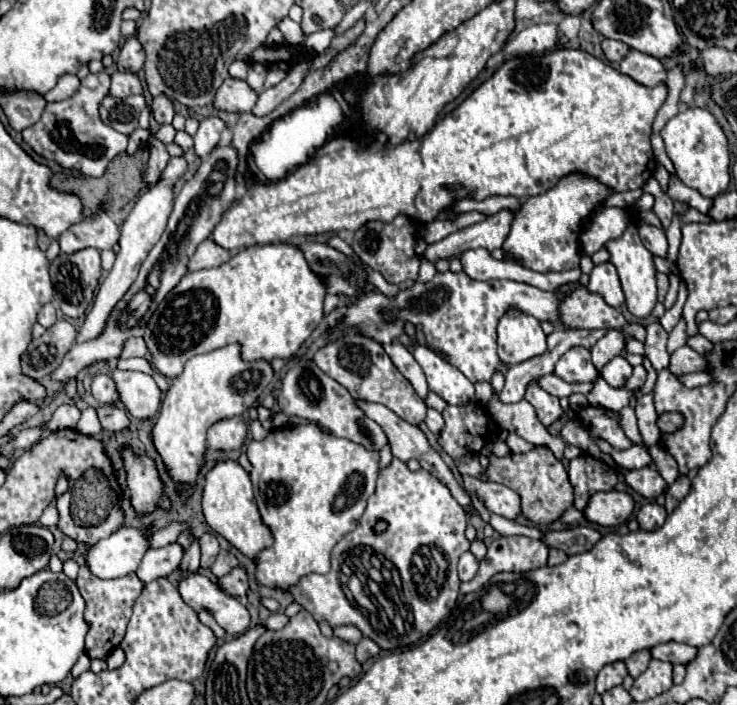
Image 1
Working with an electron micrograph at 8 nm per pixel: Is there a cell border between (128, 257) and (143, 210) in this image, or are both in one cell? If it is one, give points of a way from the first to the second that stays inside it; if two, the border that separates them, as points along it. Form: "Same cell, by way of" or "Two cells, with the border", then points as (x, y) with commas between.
Same cell, by way of (134, 234)

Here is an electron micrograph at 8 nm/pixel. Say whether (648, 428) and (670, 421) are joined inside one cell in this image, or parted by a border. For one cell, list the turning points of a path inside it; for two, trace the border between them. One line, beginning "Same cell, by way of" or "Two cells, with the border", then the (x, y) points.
Two cells, with the border (658, 415), (657, 426), (659, 427), (661, 438)

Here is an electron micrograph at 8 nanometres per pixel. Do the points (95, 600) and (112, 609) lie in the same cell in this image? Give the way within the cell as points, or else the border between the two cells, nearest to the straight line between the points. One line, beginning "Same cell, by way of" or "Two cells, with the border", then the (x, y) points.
Same cell, by way of (106, 606)

